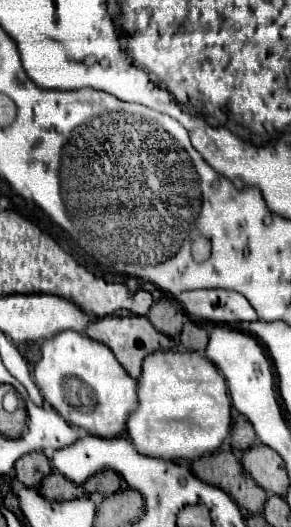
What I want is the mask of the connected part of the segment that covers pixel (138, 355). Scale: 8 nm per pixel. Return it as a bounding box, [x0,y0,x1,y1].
[88,316,172,378]

